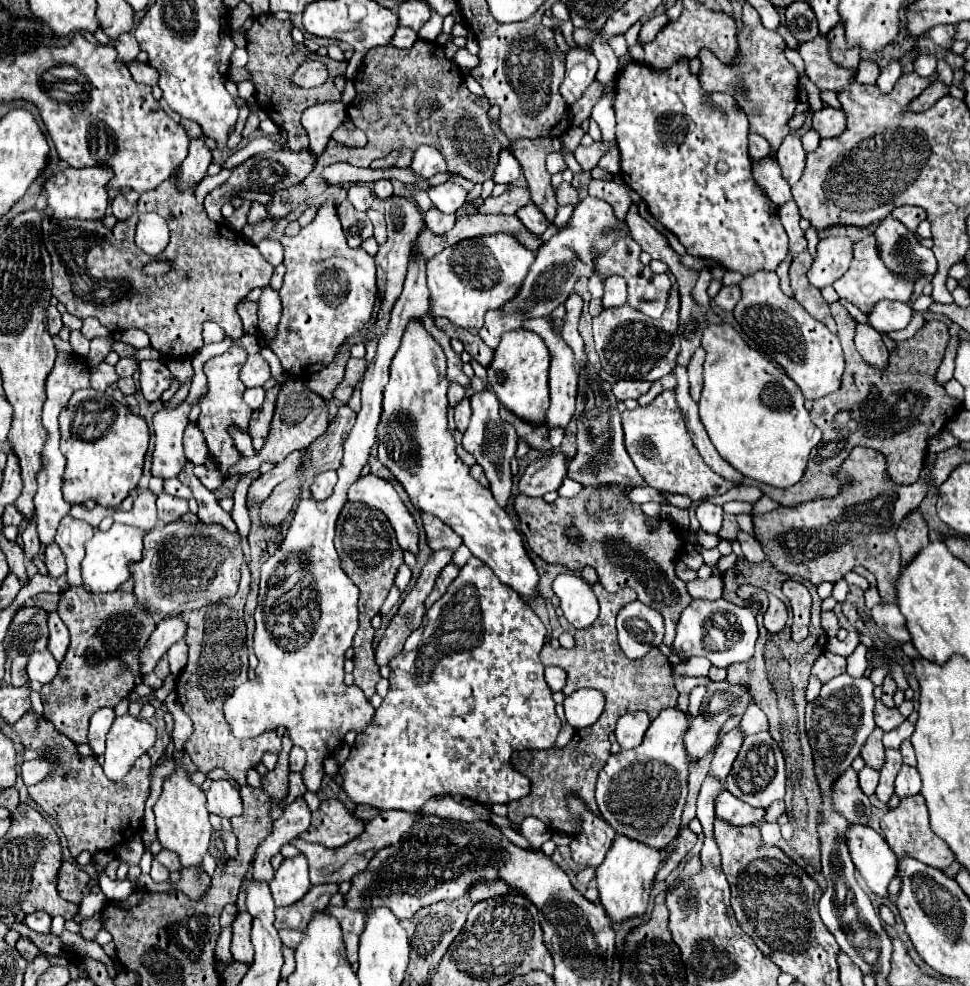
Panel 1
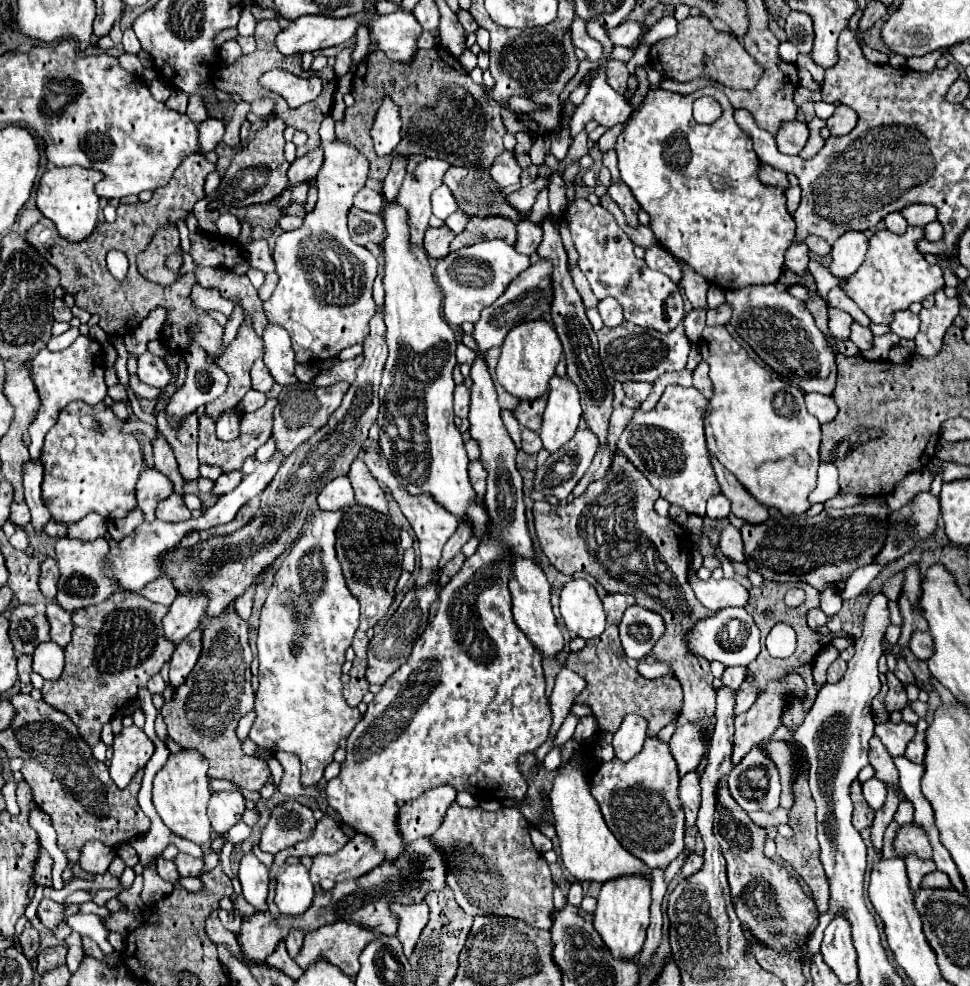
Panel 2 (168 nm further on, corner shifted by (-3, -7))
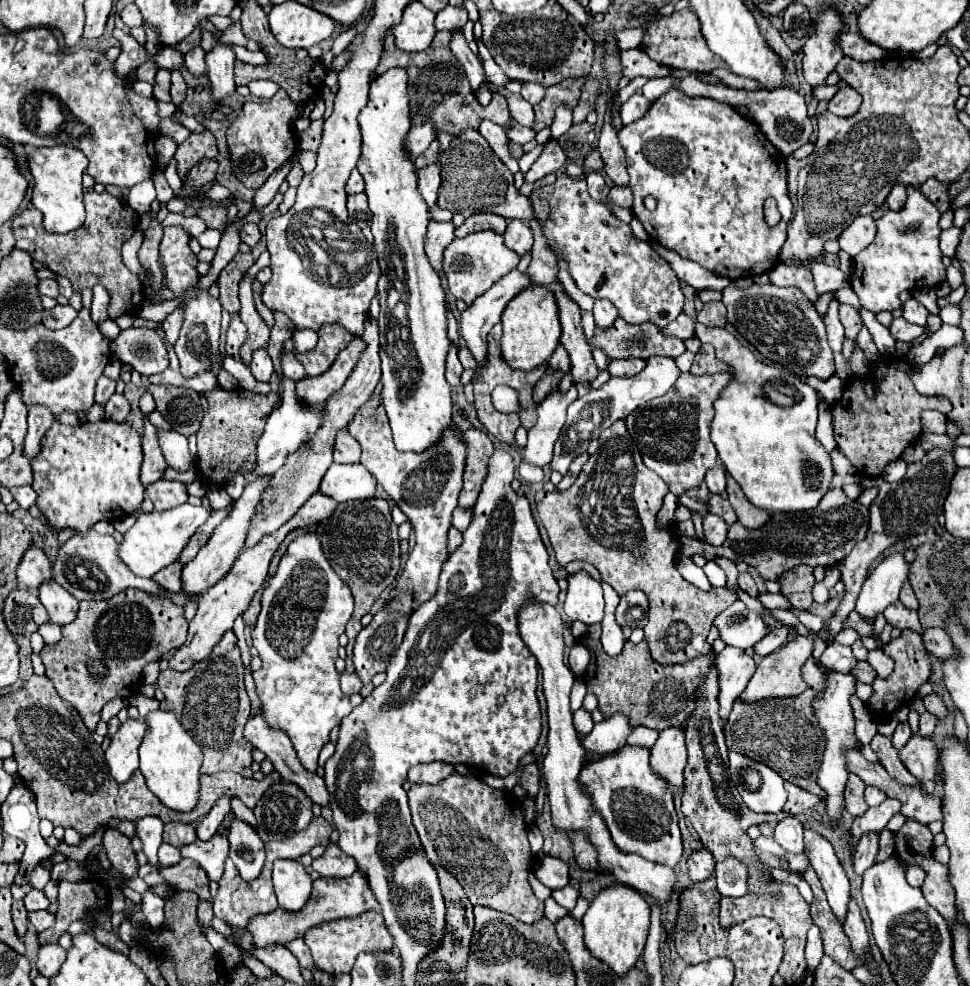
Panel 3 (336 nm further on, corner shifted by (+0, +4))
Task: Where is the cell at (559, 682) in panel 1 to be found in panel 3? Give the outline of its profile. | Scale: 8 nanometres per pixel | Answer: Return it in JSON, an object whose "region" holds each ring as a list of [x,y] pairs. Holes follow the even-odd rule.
{"region":[[[575,645],[575,647],[571,649],[571,655],[569,655],[569,669],[571,669],[571,673],[573,673],[577,679],[583,677],[585,669],[587,669],[587,665],[589,665],[589,659],[591,659],[591,655],[589,655],[587,647]]]}

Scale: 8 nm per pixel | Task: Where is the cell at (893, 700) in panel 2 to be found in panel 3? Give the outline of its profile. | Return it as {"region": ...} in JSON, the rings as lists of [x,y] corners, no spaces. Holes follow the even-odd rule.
{"region":[[[883,649],[869,651],[869,659],[867,661],[873,665],[873,669],[877,671],[877,677],[881,677],[881,679],[887,679],[891,675],[891,671],[893,671],[893,659],[887,657],[883,653]]]}

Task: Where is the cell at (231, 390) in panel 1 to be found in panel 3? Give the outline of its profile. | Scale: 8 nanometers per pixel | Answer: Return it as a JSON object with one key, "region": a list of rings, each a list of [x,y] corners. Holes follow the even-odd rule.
{"region":[[[245,275],[245,277],[241,279],[241,283],[239,283],[239,299],[241,299],[239,317],[241,317],[241,321],[245,323],[245,327],[249,329],[247,339],[245,339],[245,345],[241,345],[241,349],[239,349],[239,357],[241,357],[241,361],[243,361],[245,365],[251,363],[251,353],[253,353],[255,349],[267,347],[269,335],[271,335],[271,329],[263,323],[263,319],[261,319],[259,313],[255,311],[251,283],[253,283],[253,277],[247,277],[247,275]]]}

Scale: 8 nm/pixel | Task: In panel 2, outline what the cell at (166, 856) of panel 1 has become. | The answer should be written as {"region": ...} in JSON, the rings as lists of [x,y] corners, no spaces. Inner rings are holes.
{"region":[[[178,854],[174,862],[178,866],[180,876],[200,878],[204,874],[204,858],[194,858],[194,856],[188,856],[188,854]]]}

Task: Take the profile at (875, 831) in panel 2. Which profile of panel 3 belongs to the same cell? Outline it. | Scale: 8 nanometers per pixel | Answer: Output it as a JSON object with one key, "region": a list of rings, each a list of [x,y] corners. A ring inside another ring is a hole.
{"region":[[[867,833],[859,839],[853,863],[855,863],[855,873],[861,875],[865,869],[869,869],[875,863],[875,857],[879,853],[879,833]]]}

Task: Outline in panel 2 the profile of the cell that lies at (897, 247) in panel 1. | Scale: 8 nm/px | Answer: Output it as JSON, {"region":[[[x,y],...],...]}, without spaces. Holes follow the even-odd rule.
{"region":[[[892,212],[892,214],[888,214],[888,216],[884,218],[884,222],[886,222],[886,228],[892,230],[892,232],[906,232],[906,226],[908,226],[906,218],[902,216],[902,212]]]}

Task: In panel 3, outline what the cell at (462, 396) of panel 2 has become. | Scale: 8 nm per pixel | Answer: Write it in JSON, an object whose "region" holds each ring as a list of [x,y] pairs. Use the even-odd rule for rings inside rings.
{"region":[[[451,347],[447,355],[447,381],[451,387],[455,389],[461,387],[461,373],[463,373],[463,365],[457,359],[457,347]]]}

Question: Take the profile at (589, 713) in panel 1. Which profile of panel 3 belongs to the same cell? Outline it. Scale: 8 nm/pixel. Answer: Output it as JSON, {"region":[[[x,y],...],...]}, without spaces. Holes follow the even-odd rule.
{"region":[[[583,707],[579,711],[573,713],[573,725],[577,729],[579,735],[589,735],[591,729],[593,729],[593,719],[591,719],[591,713],[585,711]]]}

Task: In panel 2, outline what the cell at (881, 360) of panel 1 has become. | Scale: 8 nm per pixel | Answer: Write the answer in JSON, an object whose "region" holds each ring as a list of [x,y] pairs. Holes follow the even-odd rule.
{"region":[[[852,322],[852,334],[850,334],[850,340],[860,348],[860,350],[868,350],[872,346],[872,332],[870,328],[864,328],[856,322]]]}

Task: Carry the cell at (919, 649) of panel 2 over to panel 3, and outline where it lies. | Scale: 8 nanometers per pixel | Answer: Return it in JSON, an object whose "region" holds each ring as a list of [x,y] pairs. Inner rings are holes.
{"region":[[[933,627],[933,629],[925,629],[923,631],[923,645],[925,649],[939,657],[939,659],[945,659],[945,657],[953,657],[953,643],[949,639],[949,635],[945,633],[945,629],[939,629],[939,627]]]}

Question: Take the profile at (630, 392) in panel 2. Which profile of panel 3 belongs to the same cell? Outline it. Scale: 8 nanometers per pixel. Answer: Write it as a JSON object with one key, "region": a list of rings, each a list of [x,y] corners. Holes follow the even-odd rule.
{"region":[[[617,359],[609,363],[607,371],[613,377],[635,377],[637,373],[641,373],[641,369],[645,369],[643,359]]]}

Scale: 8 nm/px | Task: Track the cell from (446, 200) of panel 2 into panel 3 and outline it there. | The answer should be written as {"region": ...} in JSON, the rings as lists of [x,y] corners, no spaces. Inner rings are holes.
{"region":[[[427,165],[427,167],[417,171],[417,175],[419,175],[419,193],[423,195],[423,199],[427,201],[429,207],[437,205],[437,189],[441,185],[439,171],[441,171],[439,165]]]}

